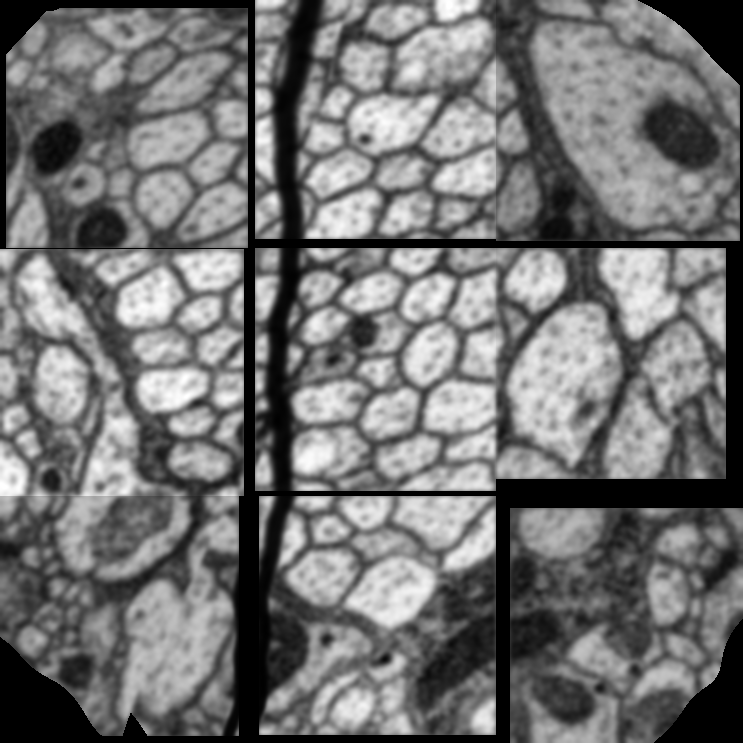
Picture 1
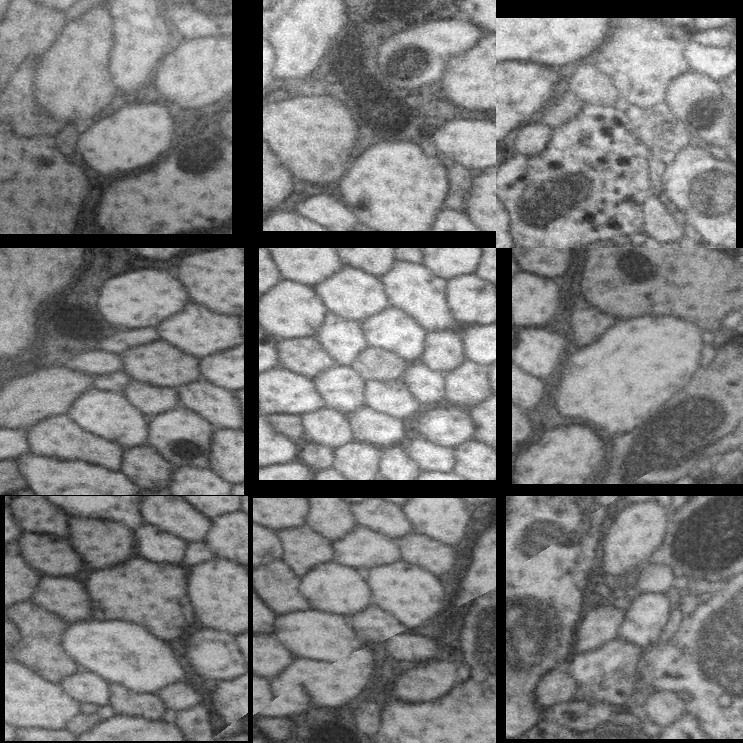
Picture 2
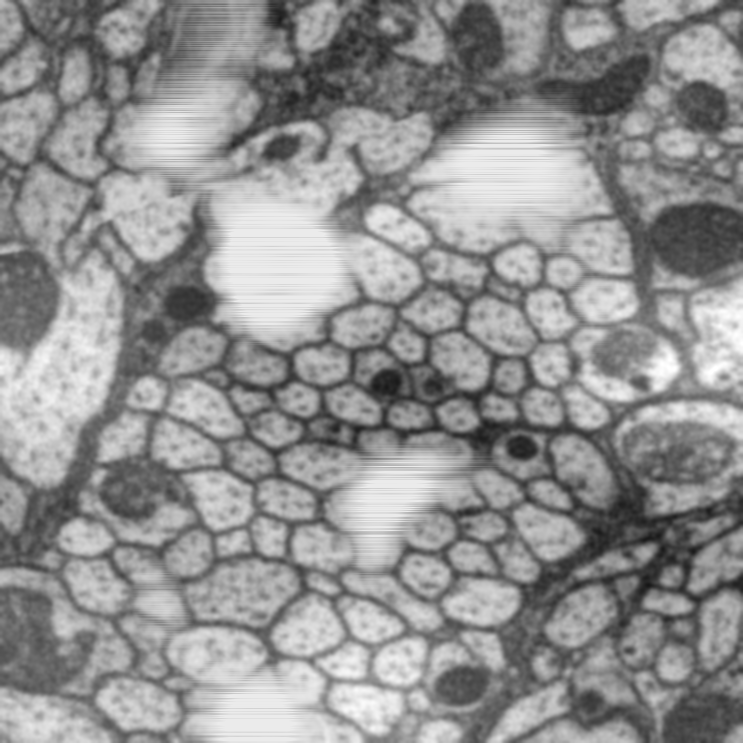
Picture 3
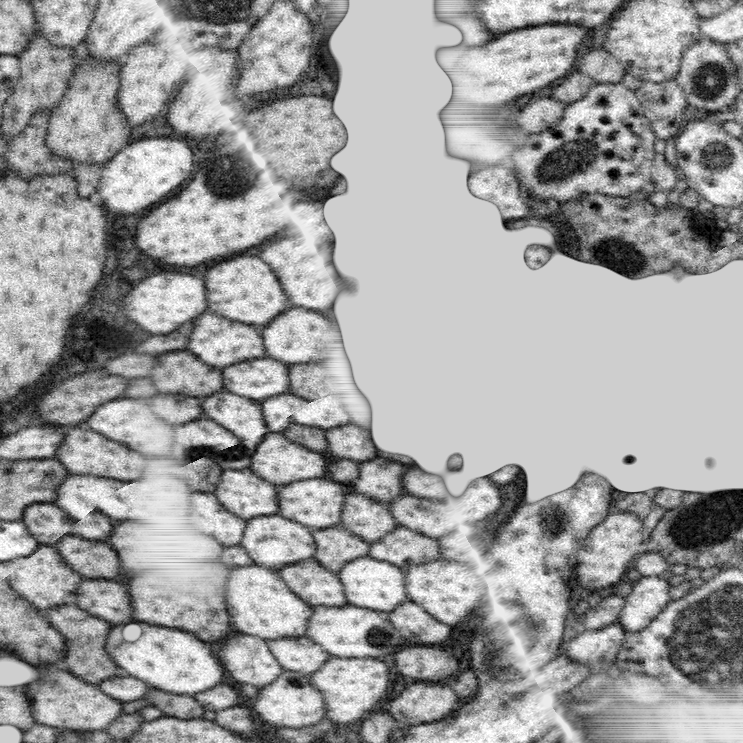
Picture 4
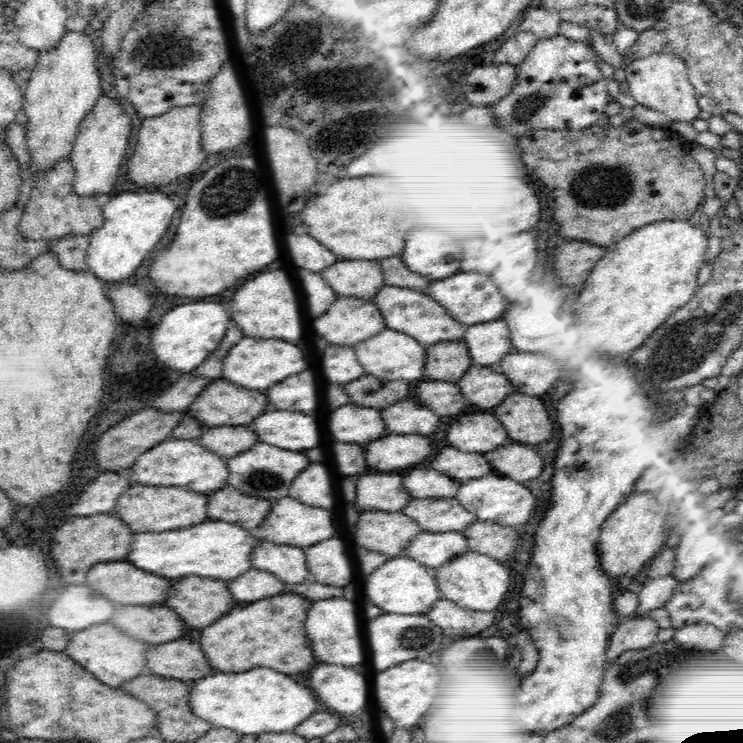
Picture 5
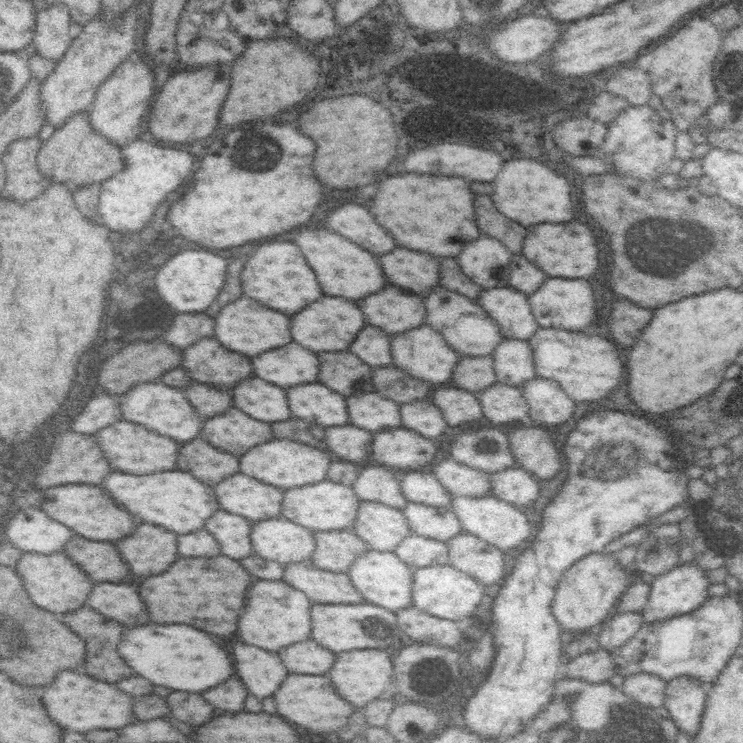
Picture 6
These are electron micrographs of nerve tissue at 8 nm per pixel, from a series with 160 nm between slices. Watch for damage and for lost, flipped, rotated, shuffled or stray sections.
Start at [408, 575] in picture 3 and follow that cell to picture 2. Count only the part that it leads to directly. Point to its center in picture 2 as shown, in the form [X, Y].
[329, 587]

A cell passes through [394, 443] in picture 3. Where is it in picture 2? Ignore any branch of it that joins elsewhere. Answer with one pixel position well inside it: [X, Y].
[329, 428]

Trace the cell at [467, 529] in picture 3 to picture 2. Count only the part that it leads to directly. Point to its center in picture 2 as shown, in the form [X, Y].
[374, 512]

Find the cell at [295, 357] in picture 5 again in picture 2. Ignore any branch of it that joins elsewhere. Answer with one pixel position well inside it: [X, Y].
[197, 331]

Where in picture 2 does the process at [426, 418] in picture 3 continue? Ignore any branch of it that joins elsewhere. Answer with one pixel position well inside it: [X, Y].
[343, 389]

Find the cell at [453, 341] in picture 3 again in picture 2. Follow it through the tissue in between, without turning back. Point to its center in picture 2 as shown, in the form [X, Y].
[392, 330]

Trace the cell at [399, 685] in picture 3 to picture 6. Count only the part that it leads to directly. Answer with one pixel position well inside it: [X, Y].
[359, 677]

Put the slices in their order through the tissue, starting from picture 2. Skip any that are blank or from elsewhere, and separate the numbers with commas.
2, 4, 5, 6, 1, 3

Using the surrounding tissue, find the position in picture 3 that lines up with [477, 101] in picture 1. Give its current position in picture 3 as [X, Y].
[136, 453]

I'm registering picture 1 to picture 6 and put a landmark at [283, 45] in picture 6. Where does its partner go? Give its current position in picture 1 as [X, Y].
[683, 522]

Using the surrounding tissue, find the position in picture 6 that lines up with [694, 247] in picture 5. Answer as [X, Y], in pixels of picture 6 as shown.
[724, 333]

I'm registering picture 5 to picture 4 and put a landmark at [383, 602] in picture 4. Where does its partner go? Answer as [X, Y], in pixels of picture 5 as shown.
[405, 606]

